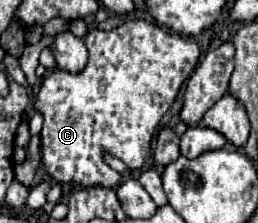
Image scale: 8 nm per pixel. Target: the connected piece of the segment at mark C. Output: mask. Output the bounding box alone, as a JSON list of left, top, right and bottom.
[33,19,199,187]

